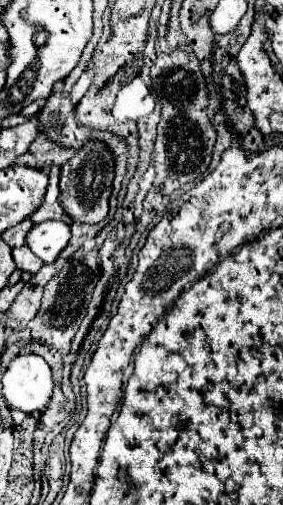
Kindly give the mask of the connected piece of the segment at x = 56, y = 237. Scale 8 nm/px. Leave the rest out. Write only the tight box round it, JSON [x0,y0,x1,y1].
[27,221,71,263]

